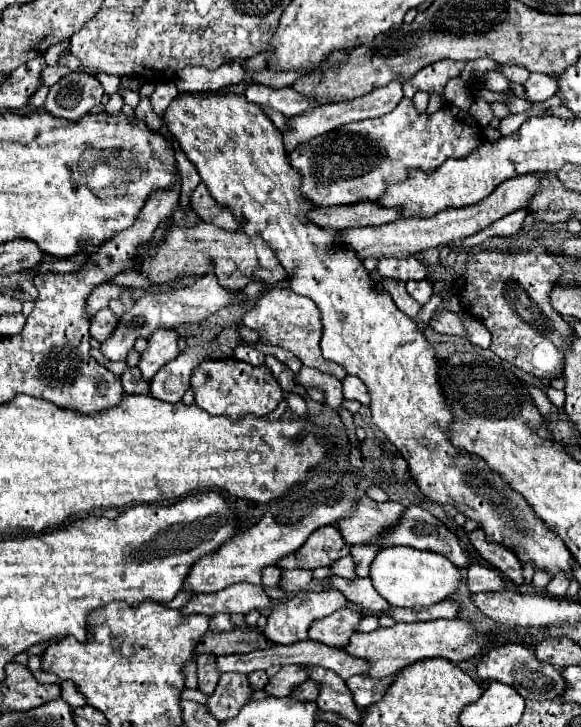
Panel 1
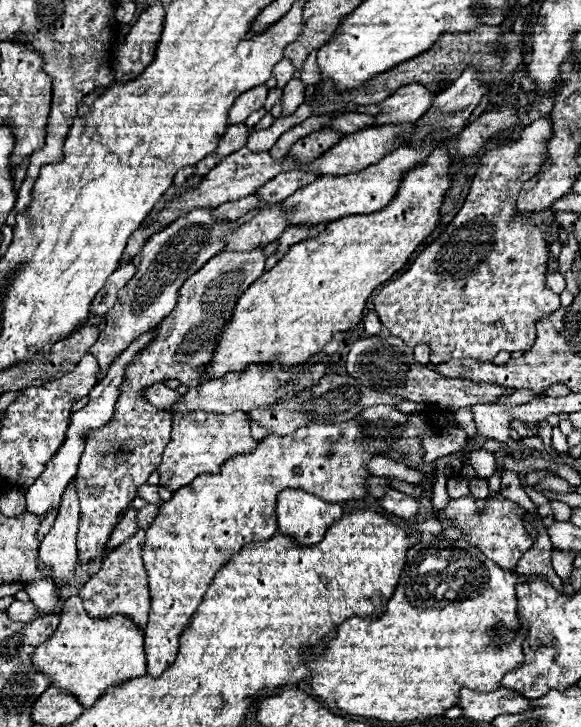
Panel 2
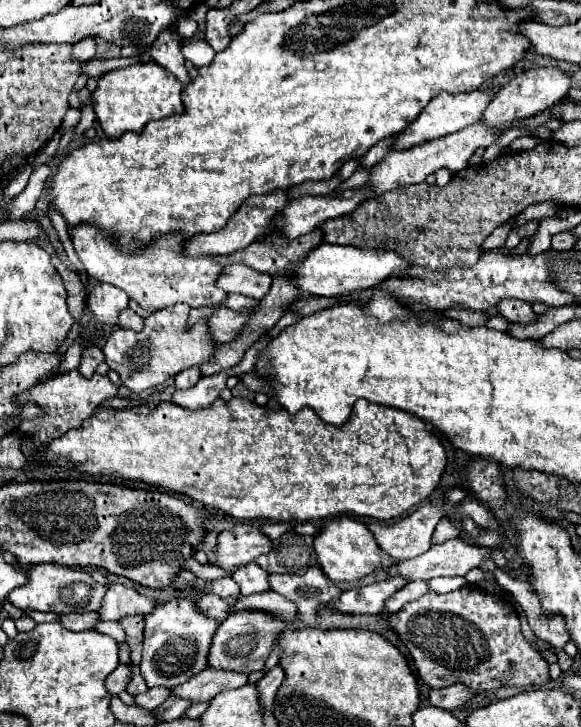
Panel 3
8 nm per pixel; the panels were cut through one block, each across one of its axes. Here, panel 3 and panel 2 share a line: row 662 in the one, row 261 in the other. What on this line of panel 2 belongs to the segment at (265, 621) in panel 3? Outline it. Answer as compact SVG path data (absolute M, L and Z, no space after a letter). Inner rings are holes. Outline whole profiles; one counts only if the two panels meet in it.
M262 248L252 252L220 252L208 260L200 272L192 274L182 284L176 308L158 324L148 348L136 354L126 366L114 416L102 428L84 436L86 446L74 478L80 501L80 562L92 562L104 554L112 530L124 512L132 508L138 488L146 484L148 476L160 466L164 448L170 442L172 414L148 404L144 390L150 384L166 380L182 380L186 386L204 382L204 368L212 360L220 330L232 316L240 294L244 294L264 272L264 260Z

